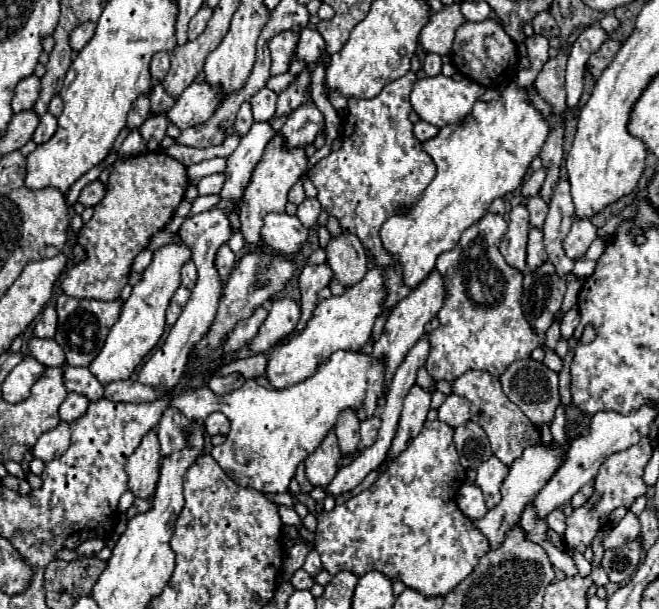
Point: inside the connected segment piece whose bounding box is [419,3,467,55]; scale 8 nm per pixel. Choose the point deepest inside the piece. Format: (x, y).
(437, 36)

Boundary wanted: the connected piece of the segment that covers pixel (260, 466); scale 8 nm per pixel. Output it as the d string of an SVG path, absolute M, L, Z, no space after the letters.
M335 351L327 361L319 363L317 371L311 377L287 389L265 389L257 385L253 379L249 379L241 389L235 389L227 395L217 395L209 387L197 387L197 389L181 389L177 393L171 391L167 397L169 397L169 405L179 409L189 421L201 421L213 411L221 411L229 419L231 431L225 443L213 447L211 457L241 487L251 487L255 491L269 495L269 493L287 493L289 483L295 477L297 465L303 463L319 447L319 443L323 443L323 439L335 427L339 411L351 409L359 415L361 421L369 419L371 415L375 415L379 407L377 401L381 399L383 389L385 389L385 357L375 359L373 355L365 355L361 351Z

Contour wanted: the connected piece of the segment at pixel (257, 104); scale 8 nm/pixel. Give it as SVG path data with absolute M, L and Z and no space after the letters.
M269 87L259 89L251 99L251 107L253 107L253 117L255 121L267 121L275 115L275 101L277 101L277 93Z

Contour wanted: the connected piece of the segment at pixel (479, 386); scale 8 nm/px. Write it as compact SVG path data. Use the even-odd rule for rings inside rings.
M479 369L467 371L459 379L453 381L453 393L467 397L467 401L471 403L471 419L473 419L473 423L483 427L483 431L489 437L493 455L501 463L505 463L507 467L515 459L519 459L519 455L523 455L523 451L527 447L533 447L533 445L537 445L541 441L539 427L535 423L531 423L525 417L525 413L515 403L511 403L507 399L507 395L501 389L501 383L499 383L497 375L491 375L489 371L479 371Z

